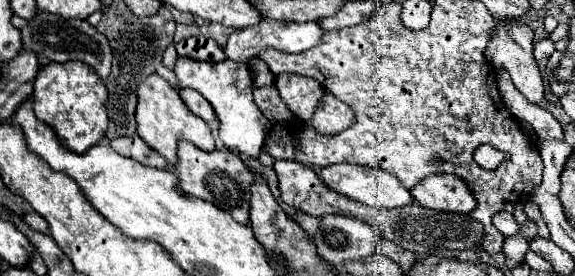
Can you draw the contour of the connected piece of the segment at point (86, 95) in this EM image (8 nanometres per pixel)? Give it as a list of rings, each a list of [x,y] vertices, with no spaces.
[[[79,61],[49,63],[41,67],[33,85],[33,111],[39,121],[51,125],[67,149],[85,153],[93,145],[101,143],[109,125],[107,117],[107,87],[97,77],[95,69]]]

